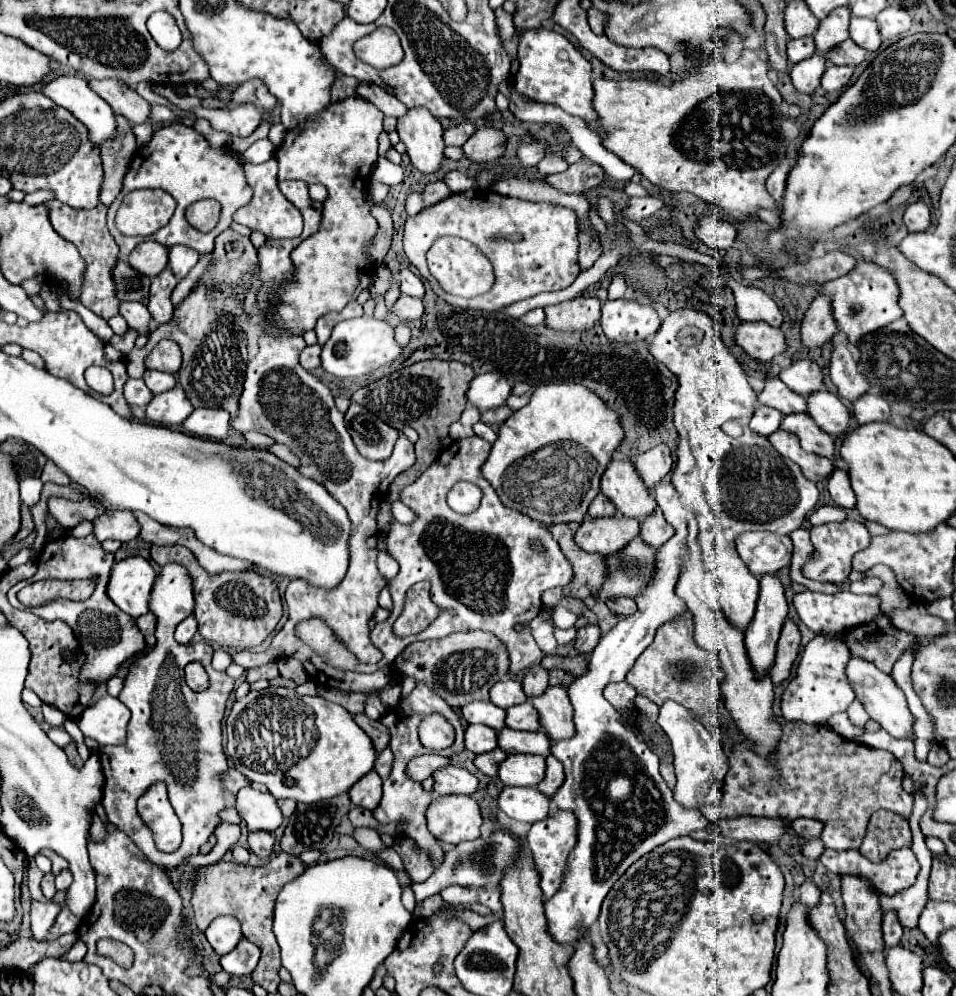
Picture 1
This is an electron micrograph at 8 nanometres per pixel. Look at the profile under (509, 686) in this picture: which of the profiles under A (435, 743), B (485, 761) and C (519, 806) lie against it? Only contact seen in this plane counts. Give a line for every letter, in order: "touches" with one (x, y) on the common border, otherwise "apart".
A: apart
B: apart
C: apart

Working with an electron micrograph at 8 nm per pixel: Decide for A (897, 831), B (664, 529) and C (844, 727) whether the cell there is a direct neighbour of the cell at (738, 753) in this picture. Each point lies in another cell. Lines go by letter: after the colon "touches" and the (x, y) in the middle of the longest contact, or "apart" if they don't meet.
A: touches (867, 823)
B: apart
C: touches (838, 733)

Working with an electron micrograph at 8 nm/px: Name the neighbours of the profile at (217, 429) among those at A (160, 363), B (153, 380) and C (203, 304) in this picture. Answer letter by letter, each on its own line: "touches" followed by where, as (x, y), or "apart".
A: apart
B: apart
C: touches (216, 407)

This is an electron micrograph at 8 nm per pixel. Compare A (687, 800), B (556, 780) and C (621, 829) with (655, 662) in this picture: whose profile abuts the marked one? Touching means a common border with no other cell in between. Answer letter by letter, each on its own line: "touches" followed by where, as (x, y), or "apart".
A: touches (690, 713)
B: apart
C: touches (653, 639)

